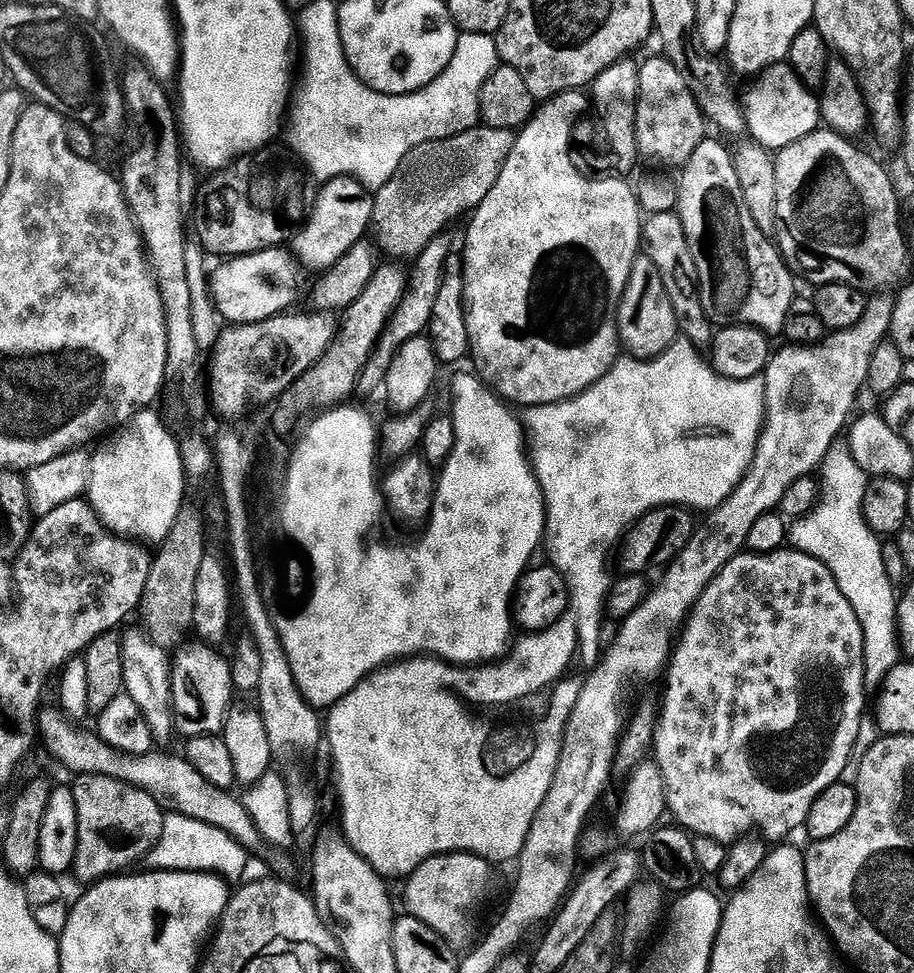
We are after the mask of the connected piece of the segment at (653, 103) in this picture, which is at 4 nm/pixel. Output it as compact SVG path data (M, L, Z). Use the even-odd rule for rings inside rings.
M657 54L653 60L639 65L640 89L636 95L636 143L634 145L641 161L649 160L660 168L683 169L687 160L700 143L706 139L706 121L686 78L663 55Z

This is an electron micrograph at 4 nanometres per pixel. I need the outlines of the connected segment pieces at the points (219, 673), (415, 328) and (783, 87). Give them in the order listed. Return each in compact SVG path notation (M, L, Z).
M202 642L185 643L172 660L171 677L174 722L183 737L219 735L234 695L231 663L219 656L217 649Z
M445 234L435 236L430 242L430 246L426 246L426 250L422 250L419 256L415 257L414 263L411 265L410 271L407 273L407 288L398 306L393 310L388 324L384 328L384 332L380 335L380 340L376 344L376 348L372 352L369 361L366 362L365 368L360 374L358 383L359 391L378 393L384 387L384 380L387 378L387 372L390 370L391 363L394 362L395 355L398 354L399 348L404 343L410 342L415 336L423 336L428 331L428 323L434 314L434 301L438 299L438 290L442 286L442 278L444 277L444 267L448 261L448 257L453 255L451 235Z
M785 62L764 69L753 84L756 85L748 93L743 93L742 107L747 135L752 135L749 137L755 143L769 150L779 150L821 127L820 101L813 89L800 81L791 64Z

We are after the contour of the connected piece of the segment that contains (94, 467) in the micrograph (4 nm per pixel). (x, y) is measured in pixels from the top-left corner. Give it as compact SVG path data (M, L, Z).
M145 410L137 414L133 420L129 420L115 434L109 435L100 446L101 448L90 456L91 472L86 491L88 503L100 515L100 521L117 536L143 542L148 546L151 546L150 544L159 546L170 534L181 508L186 503L184 497L186 477L182 466L179 439L168 433L167 426L160 421L156 410Z

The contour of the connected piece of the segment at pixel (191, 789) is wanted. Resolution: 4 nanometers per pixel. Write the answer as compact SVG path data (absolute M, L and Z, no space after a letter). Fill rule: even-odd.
M45 707L38 717L38 736L48 747L48 752L60 764L65 764L72 774L81 776L105 776L121 780L131 786L140 788L151 799L157 800L160 807L169 813L186 815L198 822L204 822L209 826L217 827L225 831L230 838L234 838L246 848L249 853L255 854L260 847L265 847L266 841L251 820L250 814L244 808L243 799L232 797L233 793L226 788L213 786L206 782L194 766L180 754L177 756L166 756L165 751L153 750L140 756L128 755L119 752L105 744L95 731L83 732L82 727L77 726L61 711L59 707ZM148 764L165 764L168 768L180 768L173 776L164 776L156 768L148 768Z

